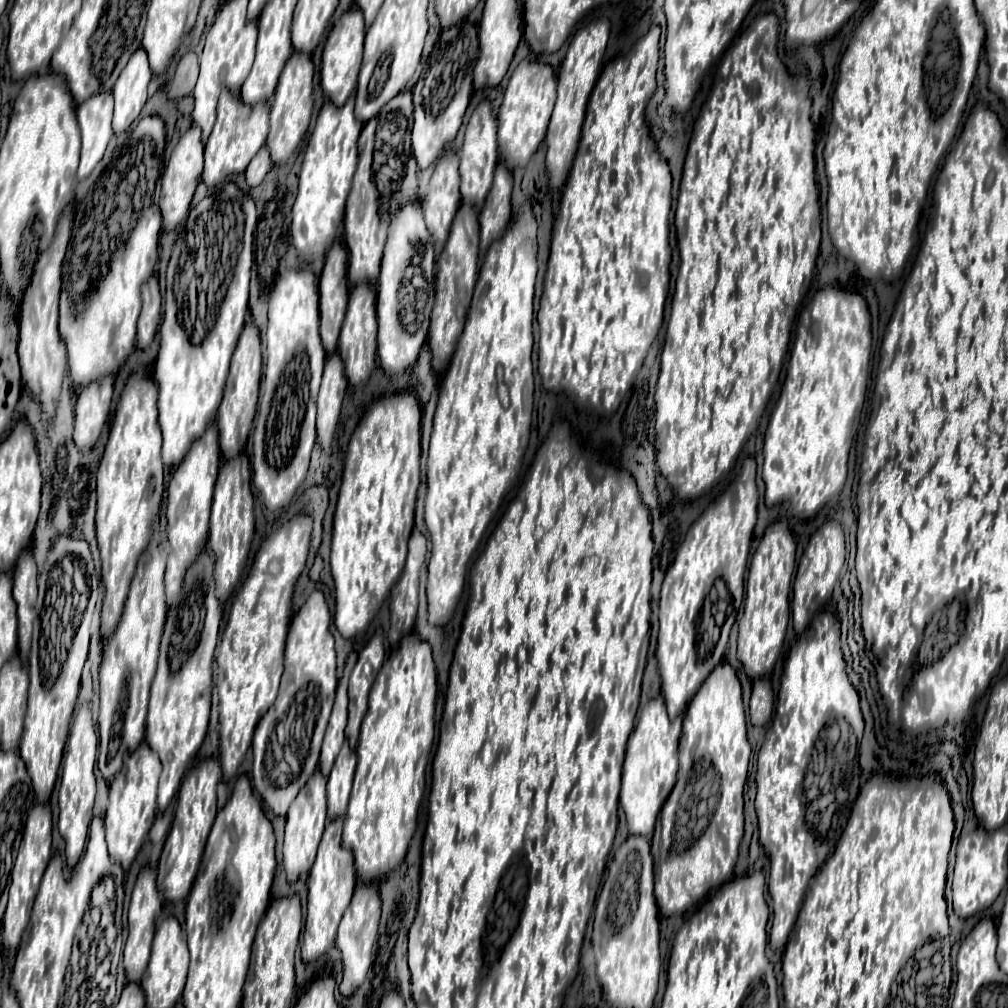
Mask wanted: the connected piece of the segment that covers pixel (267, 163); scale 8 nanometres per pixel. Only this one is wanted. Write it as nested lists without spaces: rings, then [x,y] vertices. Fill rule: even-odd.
[[[261,147],[257,151],[257,155],[251,159],[251,163],[247,165],[245,169],[245,177],[247,177],[247,185],[249,187],[257,187],[263,177],[267,175],[267,171],[271,169],[273,161],[271,161],[271,155],[269,155],[269,149],[267,147]]]

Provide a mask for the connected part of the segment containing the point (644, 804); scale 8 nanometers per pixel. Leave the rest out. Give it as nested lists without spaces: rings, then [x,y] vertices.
[[[659,695],[651,699],[643,707],[639,721],[629,737],[625,763],[623,763],[619,805],[625,811],[631,835],[643,835],[647,839],[653,835],[657,815],[675,785],[679,739],[681,739],[681,717],[677,717],[675,721],[669,721],[663,697]]]

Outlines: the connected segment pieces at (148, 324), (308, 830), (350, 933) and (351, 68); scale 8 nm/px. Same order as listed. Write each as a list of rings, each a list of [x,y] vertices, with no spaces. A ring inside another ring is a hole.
[[[155,275],[145,283],[145,287],[141,287],[141,301],[143,305],[137,321],[137,345],[141,349],[147,349],[155,337],[159,317],[161,317],[161,293]]]
[[[317,769],[309,783],[297,793],[297,799],[291,803],[287,811],[287,825],[285,825],[285,841],[283,841],[283,865],[287,871],[287,879],[293,883],[299,875],[307,875],[315,861],[317,845],[321,841],[325,823],[327,823],[327,793],[325,793],[325,775],[321,775],[321,769]]]
[[[357,883],[353,891],[353,899],[349,907],[345,909],[345,915],[341,917],[339,929],[337,929],[337,949],[343,955],[345,965],[345,977],[341,983],[341,993],[347,997],[351,995],[363,981],[365,975],[373,963],[373,947],[377,941],[377,929],[379,929],[379,915],[381,915],[381,899],[375,883]]]
[[[359,9],[345,11],[333,25],[333,29],[327,35],[325,47],[323,47],[323,59],[321,59],[321,87],[325,95],[339,107],[345,103],[345,99],[351,95],[351,91],[357,85],[357,73],[361,67],[363,57],[363,37],[365,37],[365,23]]]

